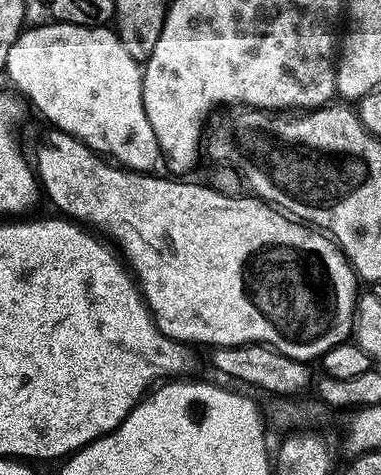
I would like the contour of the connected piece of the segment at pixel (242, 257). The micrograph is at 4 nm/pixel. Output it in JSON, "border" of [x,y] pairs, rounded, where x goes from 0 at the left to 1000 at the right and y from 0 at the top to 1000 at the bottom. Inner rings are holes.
{"border":[[[142,269],[126,276],[126,282],[92,307],[92,333],[87,324],[87,347],[110,406],[121,419],[126,413],[136,429],[155,440],[147,444],[157,453],[278,497],[299,512],[346,579],[360,587],[365,606],[375,613],[375,629],[386,634],[386,646],[396,651],[396,663],[407,667],[417,697],[436,712],[451,712],[457,720],[509,724],[514,731],[543,728],[541,733],[714,728],[727,741],[808,766],[824,764],[824,754],[853,756],[885,731],[924,718],[942,659],[948,596],[942,579],[900,535],[900,524],[879,512],[877,501],[850,493],[845,484],[829,484],[814,474],[766,463],[751,448],[735,446],[724,436],[667,413],[604,417],[601,411],[583,408],[575,400],[551,400],[543,392],[509,392],[507,385],[491,383],[501,379],[451,379],[446,373],[438,377],[428,375],[430,371],[402,366],[352,366],[346,358],[328,358],[310,345],[294,345],[278,331],[252,324],[189,282],[168,282],[165,276]]]}

